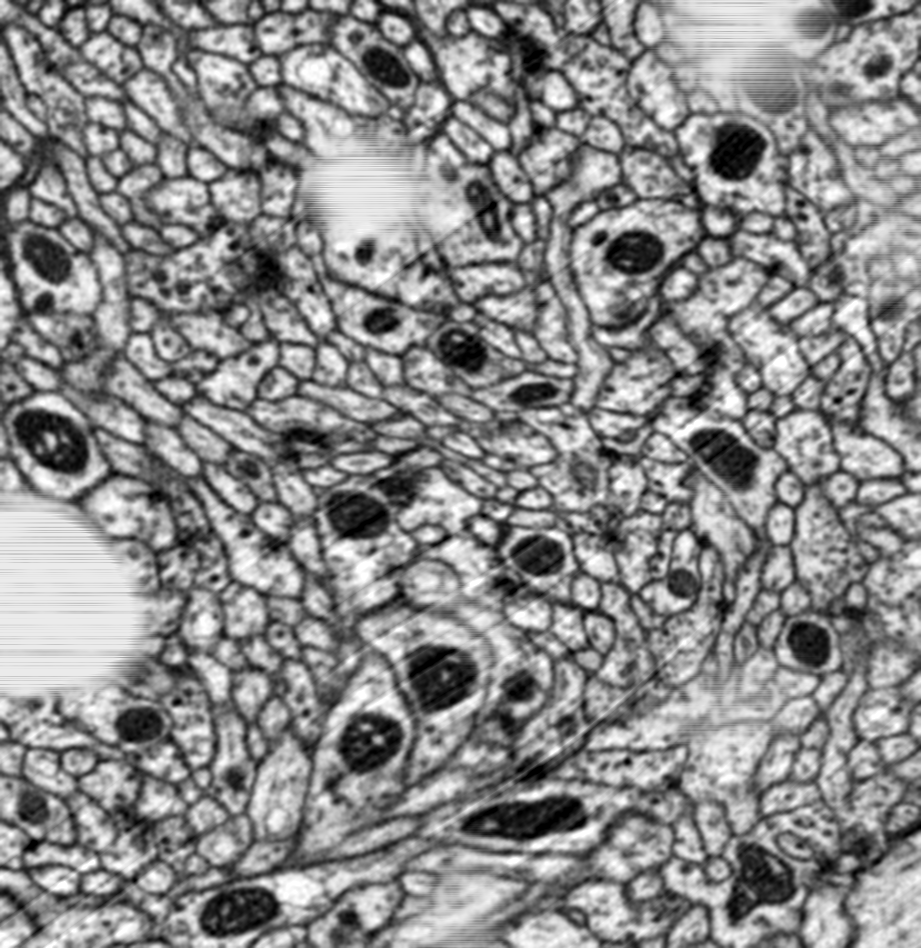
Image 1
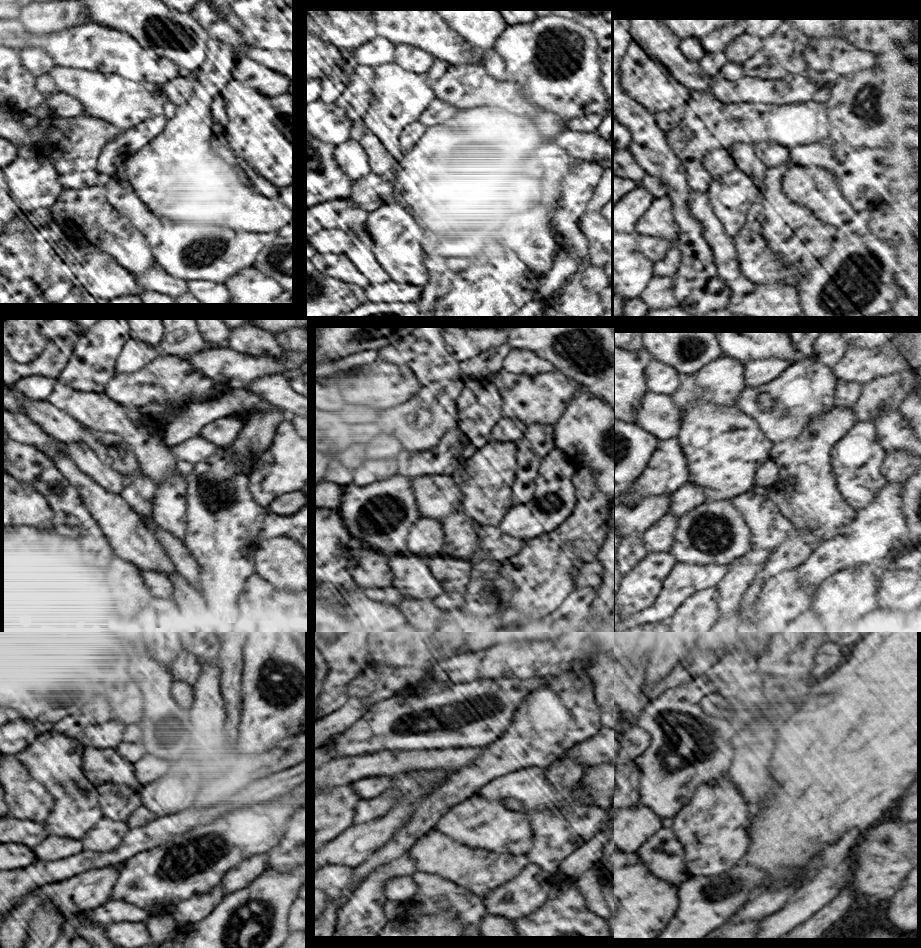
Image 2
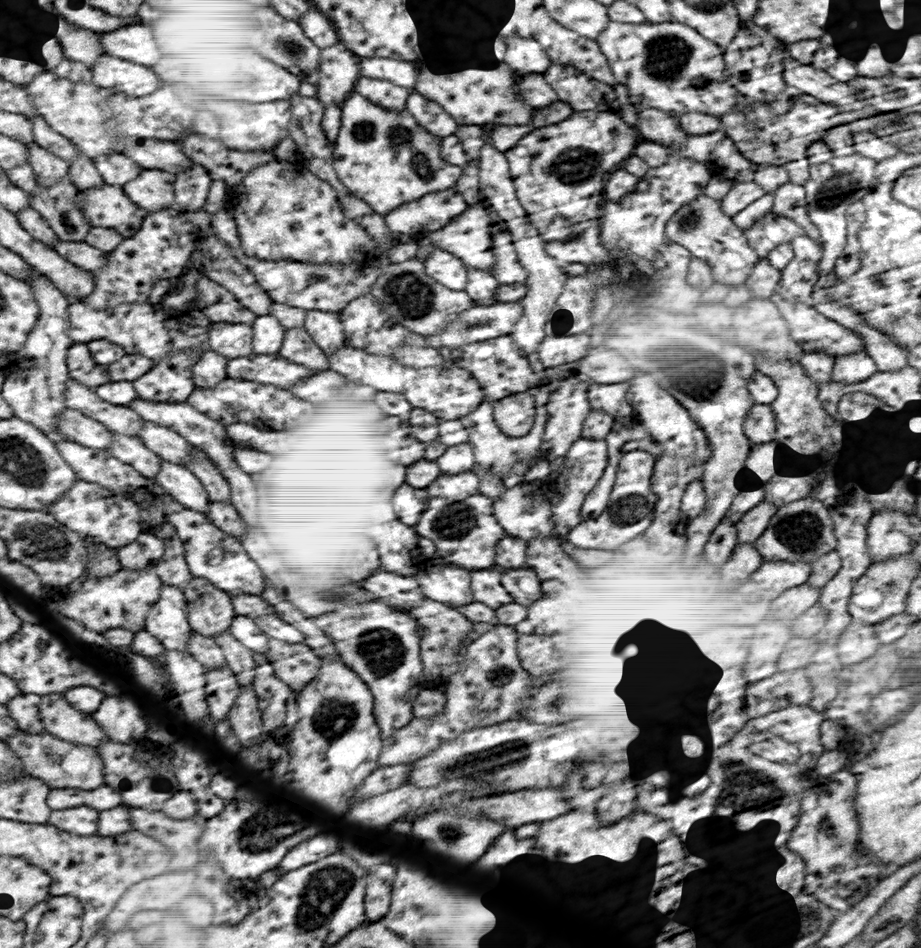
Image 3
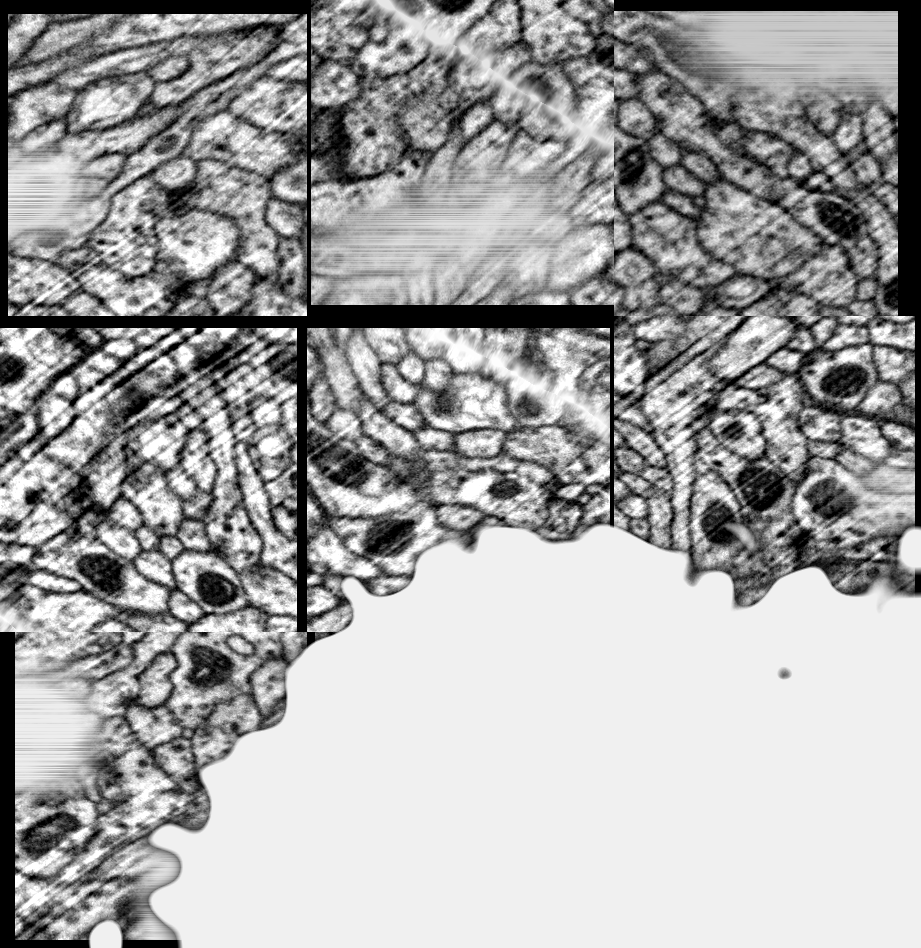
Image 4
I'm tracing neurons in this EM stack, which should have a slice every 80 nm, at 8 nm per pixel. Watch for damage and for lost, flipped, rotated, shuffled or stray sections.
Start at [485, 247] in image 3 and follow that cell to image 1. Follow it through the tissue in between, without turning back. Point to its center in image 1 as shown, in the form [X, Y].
[520, 311]

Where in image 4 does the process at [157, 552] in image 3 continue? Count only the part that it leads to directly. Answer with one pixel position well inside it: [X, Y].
[824, 110]

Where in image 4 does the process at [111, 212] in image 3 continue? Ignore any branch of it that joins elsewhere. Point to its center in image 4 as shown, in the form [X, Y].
[471, 404]

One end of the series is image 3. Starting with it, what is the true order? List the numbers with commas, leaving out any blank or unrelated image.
3, 1, 2, 4

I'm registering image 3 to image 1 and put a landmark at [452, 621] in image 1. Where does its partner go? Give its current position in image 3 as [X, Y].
[377, 602]

